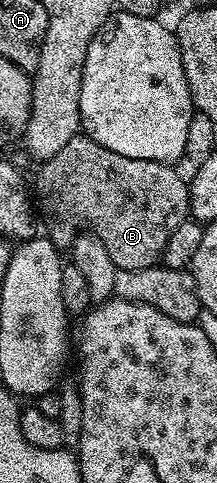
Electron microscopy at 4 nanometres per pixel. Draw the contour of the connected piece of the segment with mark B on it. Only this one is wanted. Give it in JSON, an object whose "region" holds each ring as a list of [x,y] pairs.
{"region":[[[85,134],[73,136],[64,150],[41,161],[39,168],[38,177],[32,180],[32,196],[37,211],[46,219],[48,239],[59,250],[66,250],[79,232],[89,230],[104,242],[118,269],[155,267],[168,238],[172,238],[172,230],[190,216],[190,186],[180,178],[177,167],[112,154]]]}

